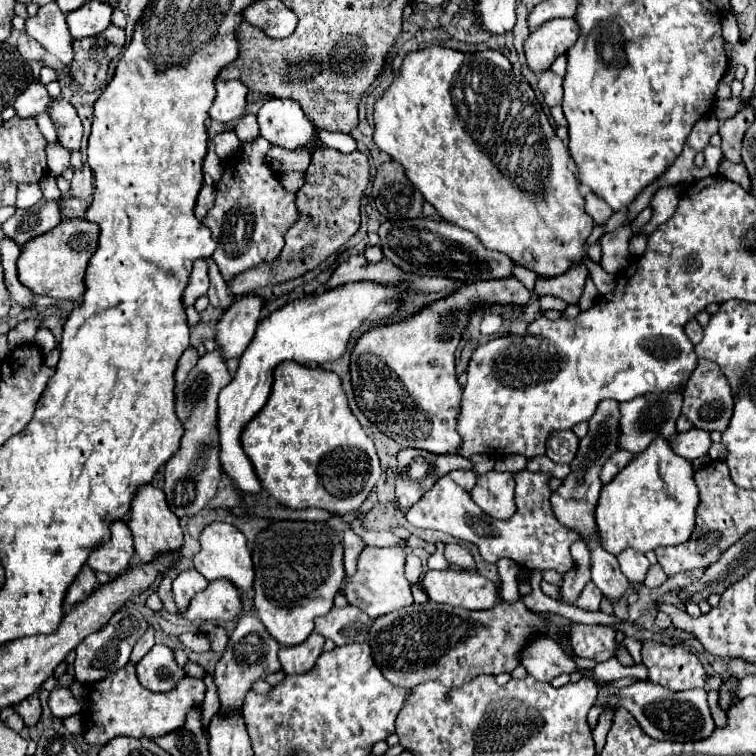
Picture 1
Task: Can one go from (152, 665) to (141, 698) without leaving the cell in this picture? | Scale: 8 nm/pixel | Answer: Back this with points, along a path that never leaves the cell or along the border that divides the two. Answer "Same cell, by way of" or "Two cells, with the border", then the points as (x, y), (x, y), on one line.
Two cells, with the border (135, 665), (140, 684), (152, 692), (164, 693), (172, 691), (172, 688), (175, 688), (176, 684), (181, 679), (184, 679), (185, 675)

